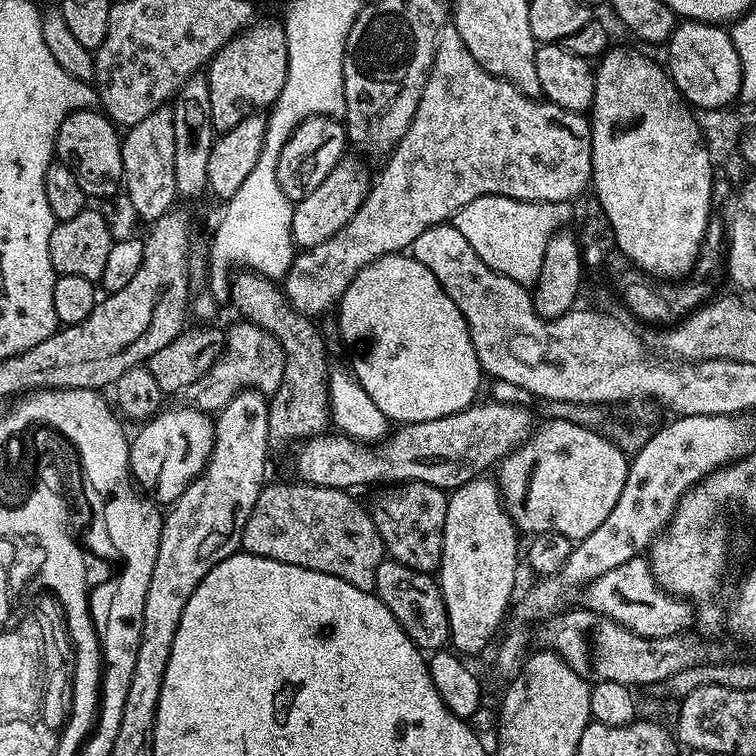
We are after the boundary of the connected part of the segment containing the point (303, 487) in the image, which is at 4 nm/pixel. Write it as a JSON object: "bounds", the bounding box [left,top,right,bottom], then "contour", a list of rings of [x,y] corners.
{"bounds":[240,482,386,593],"contour":[[[303,482],[295,483],[269,483],[261,490],[258,502],[254,502],[254,510],[250,510],[250,518],[240,539],[240,548],[252,556],[318,570],[322,574],[342,578],[342,582],[350,582],[350,586],[358,586],[358,590],[375,593],[378,566],[386,558],[386,549],[373,513],[368,513],[352,494],[343,488],[323,488]]]}

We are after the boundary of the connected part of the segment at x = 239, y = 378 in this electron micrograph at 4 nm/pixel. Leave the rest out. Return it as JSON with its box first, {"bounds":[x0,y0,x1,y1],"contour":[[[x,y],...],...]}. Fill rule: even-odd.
{"bounds":[178,322,286,414],"contour":[[[239,322],[226,332],[226,351],[222,358],[208,369],[208,373],[194,386],[186,386],[178,393],[185,405],[197,408],[199,412],[218,414],[236,396],[249,387],[265,394],[275,394],[282,386],[286,370],[286,358],[282,346],[266,330],[247,322]],[[228,352],[228,353],[227,353]]]}

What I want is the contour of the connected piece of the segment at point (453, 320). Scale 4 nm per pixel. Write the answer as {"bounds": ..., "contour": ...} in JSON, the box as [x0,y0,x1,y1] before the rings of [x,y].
{"bounds":[338,254,482,426],"contour":[[[385,254],[378,257],[374,263],[367,264],[353,278],[350,286],[345,290],[344,297],[340,299],[338,311],[340,311],[340,336],[344,339],[344,344],[348,347],[349,354],[352,355],[350,371],[355,376],[356,381],[364,387],[366,394],[370,394],[370,398],[374,398],[374,406],[378,406],[378,410],[382,410],[382,414],[388,417],[389,421],[395,422],[400,426],[417,424],[418,422],[430,422],[431,420],[458,414],[477,403],[479,396],[476,395],[480,392],[482,369],[478,360],[478,354],[474,348],[472,335],[468,332],[468,323],[462,318],[458,306],[454,306],[454,302],[448,297],[446,290],[442,288],[438,278],[434,278],[434,274],[430,270],[426,270],[426,266],[422,266],[422,262],[415,260],[412,255]]]}

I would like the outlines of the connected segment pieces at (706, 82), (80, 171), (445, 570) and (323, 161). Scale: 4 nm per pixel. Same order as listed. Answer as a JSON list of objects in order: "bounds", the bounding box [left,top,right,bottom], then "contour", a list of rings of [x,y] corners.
[{"bounds":[666,20,740,109],"contour":[[[684,20],[666,41],[668,64],[666,71],[680,95],[693,109],[728,108],[740,95],[740,59],[731,35],[720,24],[705,24]]]},{"bounds":[55,110,124,197],"contour":[[[96,110],[72,112],[64,121],[56,135],[55,159],[69,168],[78,178],[78,186],[82,186],[85,197],[112,196],[121,191],[124,178],[122,166],[122,136],[117,125],[107,115]]]},{"bounds":[438,478,518,657],"contour":[[[477,478],[451,491],[443,527],[443,554],[438,569],[438,583],[447,608],[451,645],[465,657],[484,651],[496,632],[498,634],[501,631],[504,616],[507,610],[509,613],[513,603],[512,594],[518,574],[518,528],[504,503],[499,485],[488,479]]]},{"bounds":[276,116,346,202],"contour":[[[311,116],[296,127],[294,134],[286,142],[276,167],[278,182],[289,200],[295,202],[306,198],[314,190],[318,190],[318,186],[322,186],[324,179],[345,155],[344,136],[346,137],[345,125],[330,116]]]}]

